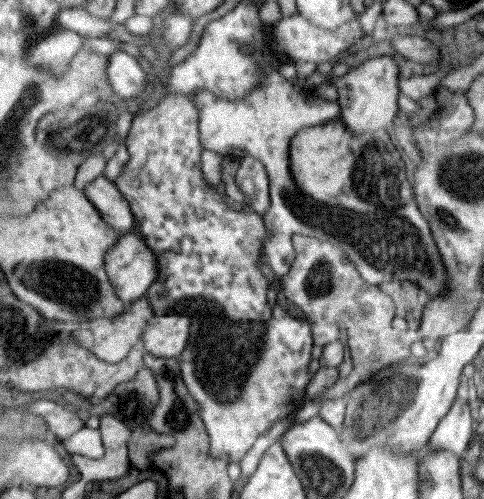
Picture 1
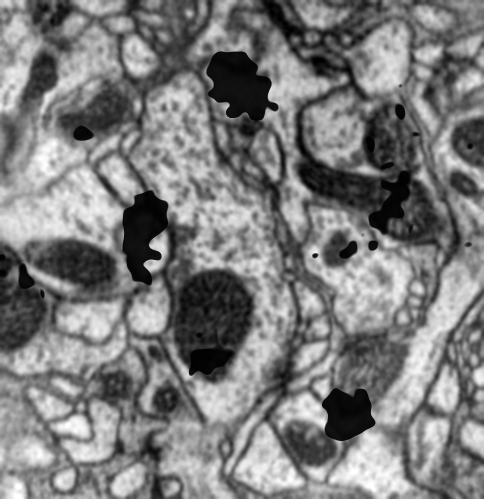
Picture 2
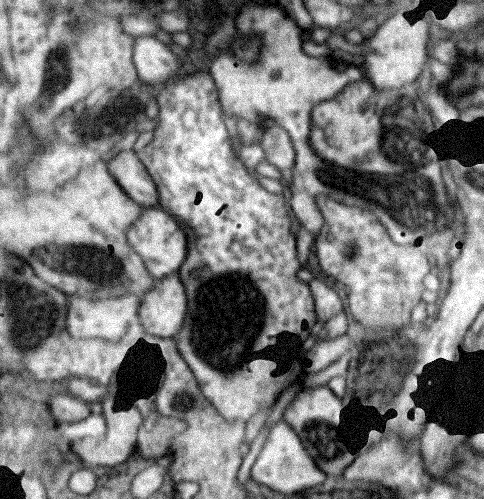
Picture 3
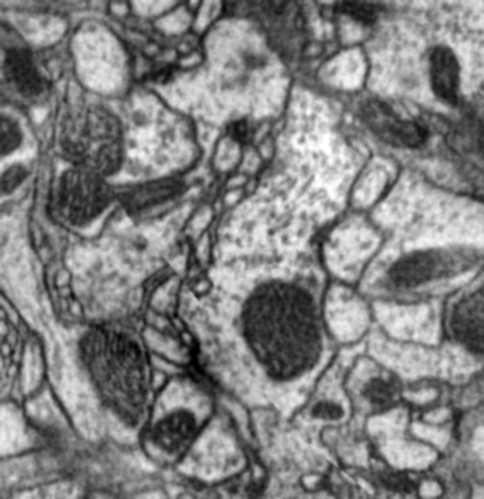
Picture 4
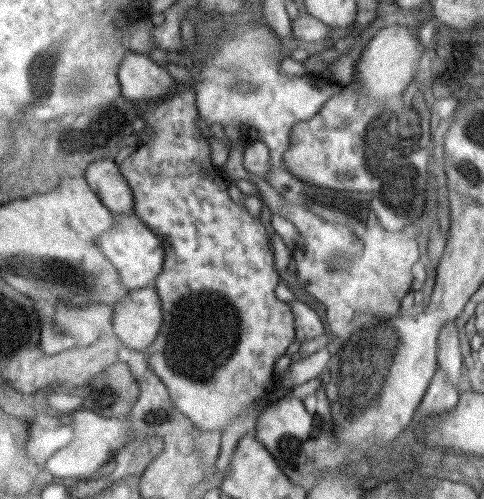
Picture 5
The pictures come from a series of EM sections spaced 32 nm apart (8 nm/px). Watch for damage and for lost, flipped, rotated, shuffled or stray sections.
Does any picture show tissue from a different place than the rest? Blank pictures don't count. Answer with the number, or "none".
none

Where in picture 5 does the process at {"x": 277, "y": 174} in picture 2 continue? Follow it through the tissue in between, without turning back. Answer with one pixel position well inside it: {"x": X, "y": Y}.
{"x": 256, "y": 161}

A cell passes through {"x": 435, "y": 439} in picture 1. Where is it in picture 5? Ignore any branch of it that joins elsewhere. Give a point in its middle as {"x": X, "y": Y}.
{"x": 449, "y": 358}

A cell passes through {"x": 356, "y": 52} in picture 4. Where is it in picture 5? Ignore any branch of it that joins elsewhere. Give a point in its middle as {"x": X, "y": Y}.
{"x": 140, "y": 79}

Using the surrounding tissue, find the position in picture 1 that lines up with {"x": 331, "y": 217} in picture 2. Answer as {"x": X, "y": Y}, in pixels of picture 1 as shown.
{"x": 314, "y": 247}

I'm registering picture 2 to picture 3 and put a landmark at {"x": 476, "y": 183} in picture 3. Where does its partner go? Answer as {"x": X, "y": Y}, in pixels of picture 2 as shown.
{"x": 462, "y": 188}

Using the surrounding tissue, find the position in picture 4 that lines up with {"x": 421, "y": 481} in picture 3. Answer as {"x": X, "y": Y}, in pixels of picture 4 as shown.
{"x": 75, "y": 476}

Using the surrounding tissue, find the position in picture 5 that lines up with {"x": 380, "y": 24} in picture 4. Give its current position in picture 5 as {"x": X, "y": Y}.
{"x": 104, "y": 30}

